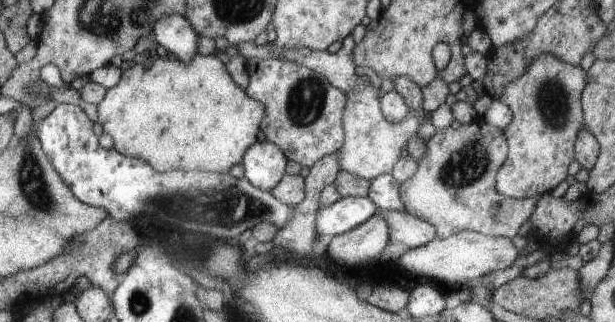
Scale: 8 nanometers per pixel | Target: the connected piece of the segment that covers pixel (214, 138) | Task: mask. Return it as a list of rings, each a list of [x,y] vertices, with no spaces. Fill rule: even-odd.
[[[169,55],[155,59],[149,69],[133,65],[123,71],[119,83],[107,89],[103,101],[97,105],[97,117],[103,133],[113,139],[115,151],[149,163],[157,173],[197,169],[227,175],[233,165],[243,163],[247,149],[257,143],[257,131],[265,119],[265,105],[249,97],[245,89],[239,89],[217,57],[195,55],[187,65]]]

